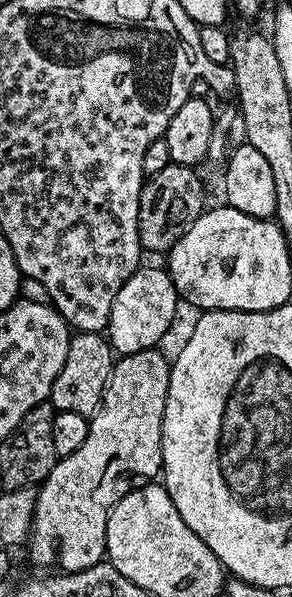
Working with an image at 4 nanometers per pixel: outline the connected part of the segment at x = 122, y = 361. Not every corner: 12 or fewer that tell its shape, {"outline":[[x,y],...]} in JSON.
{"outline":[[119,356],[80,451],[37,486],[38,565],[103,564],[112,507],[153,482],[171,362]]}

